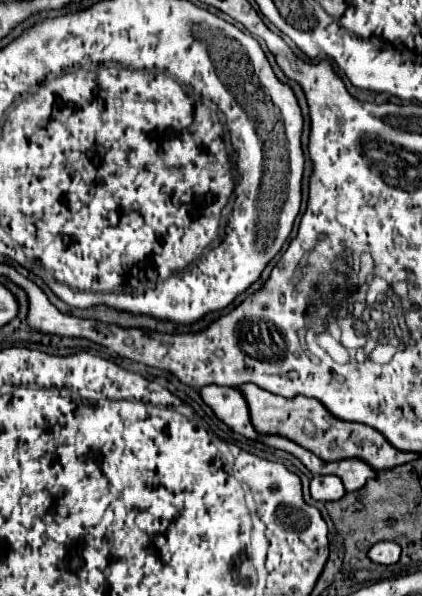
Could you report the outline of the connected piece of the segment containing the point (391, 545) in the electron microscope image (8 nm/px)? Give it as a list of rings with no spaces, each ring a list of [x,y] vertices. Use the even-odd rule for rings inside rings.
[[[377,542],[369,552],[367,552],[371,562],[377,564],[395,564],[401,556],[401,548],[397,542]]]

